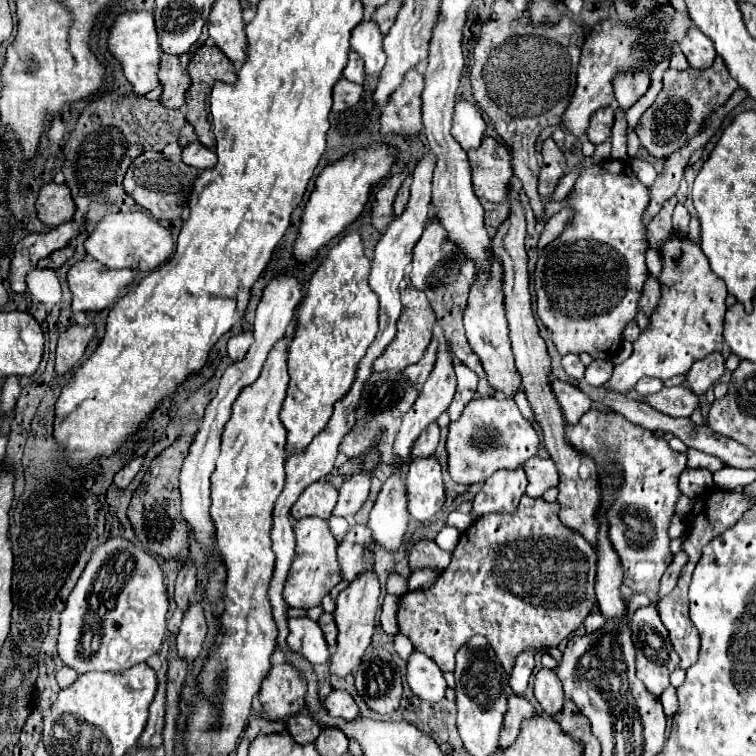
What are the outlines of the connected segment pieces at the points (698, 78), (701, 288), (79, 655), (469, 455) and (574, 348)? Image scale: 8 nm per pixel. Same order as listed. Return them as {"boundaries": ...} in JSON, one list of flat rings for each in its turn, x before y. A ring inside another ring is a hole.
{"boundaries":[[[721,56,715,58,711,68,705,70,693,70,687,68,683,72,677,70,665,70,663,74,663,90,659,92,657,100,643,112,635,132,641,140,641,146,651,154,659,158,667,158,671,152,681,148,687,138,695,136,703,120,715,112,719,106,723,106,729,96,739,88,739,84,731,78,729,68]],[[687,236,669,238,661,248,661,256,663,256,663,272,659,276,659,284,661,284,659,306,657,306,655,314,651,316,649,330,641,332,641,336,633,342,631,358,627,358,625,362,615,366,613,376,607,382,607,388,611,392,627,394,643,376,655,376,665,382,677,374,687,374,697,360,703,360,711,352,721,352,721,348,723,348,723,316,727,310,727,306,725,306,727,288,725,288,723,280,719,280,711,272,709,262,703,256,701,248,697,244,693,244]],[[111,538,99,548,93,550,91,560,87,562,77,586,67,598,65,610,61,614,61,632,59,632,59,658,77,670,79,674,97,670,97,672,123,672,139,662,145,662,149,656,157,654,161,648,161,642,165,638,167,626,167,592,163,586,163,572,159,562,145,552,143,548,123,540,123,538],[117,574,129,574,125,586,117,592]],[[475,398,465,406,461,418,449,424,449,474,457,484,483,484,495,470,513,470,513,462,527,462,529,458,535,458,539,444,537,432,521,416,515,400]],[[603,160,581,174,569,204,575,216,537,260,537,314,551,330,561,354,585,352,593,360,611,360,619,352,625,326,639,312,639,296,649,276,645,266,649,244,643,226,649,188,635,176,629,162]]]}

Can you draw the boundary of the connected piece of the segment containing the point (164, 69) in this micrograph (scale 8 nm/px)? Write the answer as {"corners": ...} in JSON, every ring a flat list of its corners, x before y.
{"corners":[[163,54,161,56,161,70,159,70,159,80,163,84,163,94,161,102,167,108,181,108,185,106,185,94,191,88,191,76,187,72,187,66,181,64,179,56]]}

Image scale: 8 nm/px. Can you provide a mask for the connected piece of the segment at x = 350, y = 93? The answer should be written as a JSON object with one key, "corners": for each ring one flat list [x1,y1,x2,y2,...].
{"corners":[[341,78,333,86,333,112,343,112,353,108,361,100,361,94,363,94,363,86]]}

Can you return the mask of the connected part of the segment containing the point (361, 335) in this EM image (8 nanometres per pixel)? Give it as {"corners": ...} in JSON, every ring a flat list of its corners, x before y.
{"corners":[[357,232,345,234,327,254,323,264,317,268,313,278,309,280,309,294,303,298,299,306,299,326,293,332,293,340,289,346,289,388,287,398,281,410,281,422,287,430,287,452,299,454,311,444,313,436,317,436,329,422,335,402,339,402,355,382,355,372,359,368,359,360,363,360,367,348,375,340,379,326,379,300,371,286,367,284,369,276,369,260,363,252,361,236]]}

